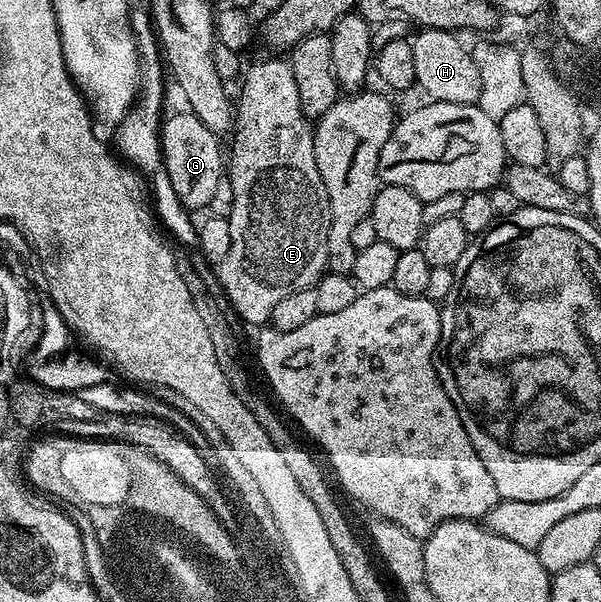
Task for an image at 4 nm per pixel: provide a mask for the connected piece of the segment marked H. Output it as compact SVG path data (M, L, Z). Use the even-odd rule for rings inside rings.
M421 30L416 37L412 37L412 55L415 59L415 72L417 86L423 90L430 101L443 103L457 103L476 105L481 94L481 76L475 64L472 45L461 39L464 38L456 31L448 30Z

